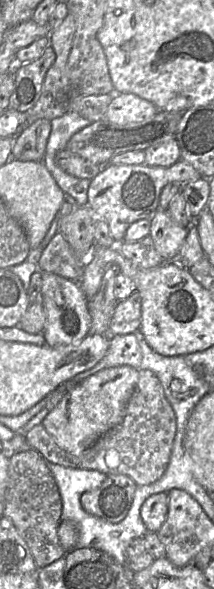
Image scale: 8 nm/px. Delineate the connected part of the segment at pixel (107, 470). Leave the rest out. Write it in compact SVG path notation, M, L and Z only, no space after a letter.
M138 369L138 372L138 382L121 423L101 436L82 454L73 455L60 448L42 424L21 431L30 449L38 452L48 463L74 469L97 470L106 475L126 475L137 486L149 485L160 479L170 460L176 432L175 414L156 375L150 370Z

